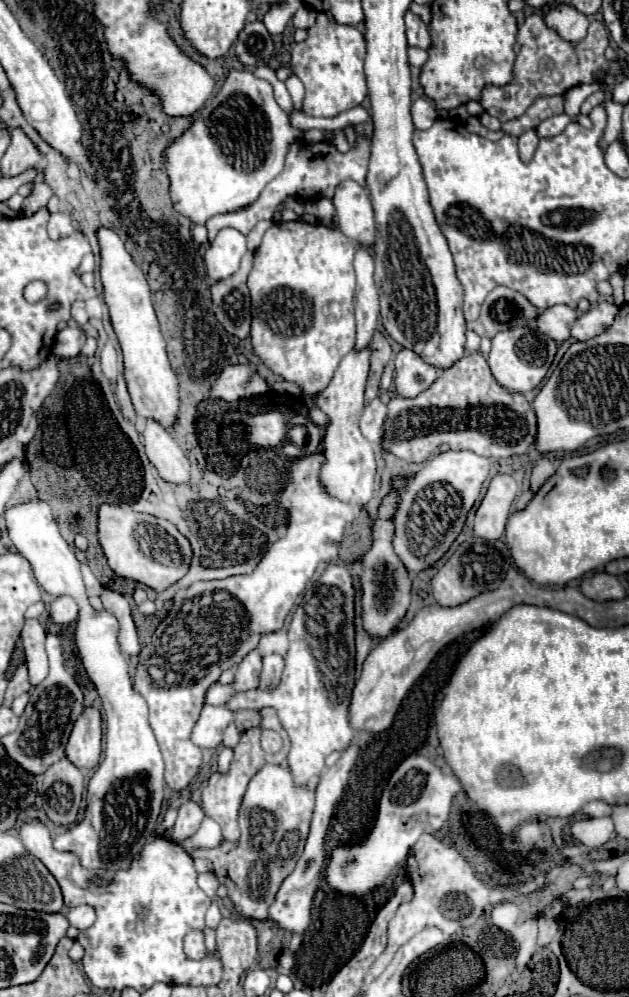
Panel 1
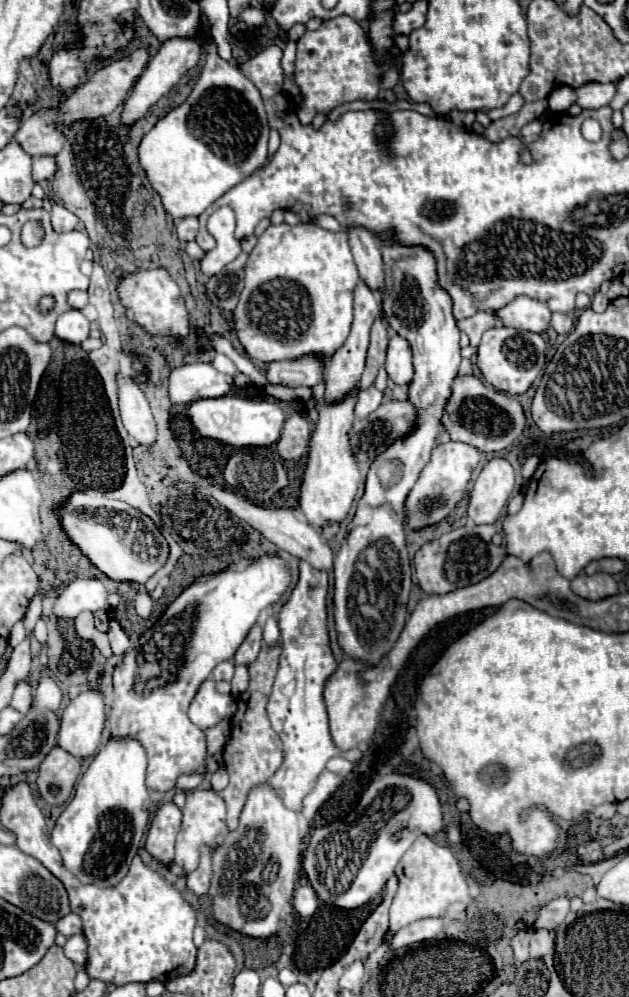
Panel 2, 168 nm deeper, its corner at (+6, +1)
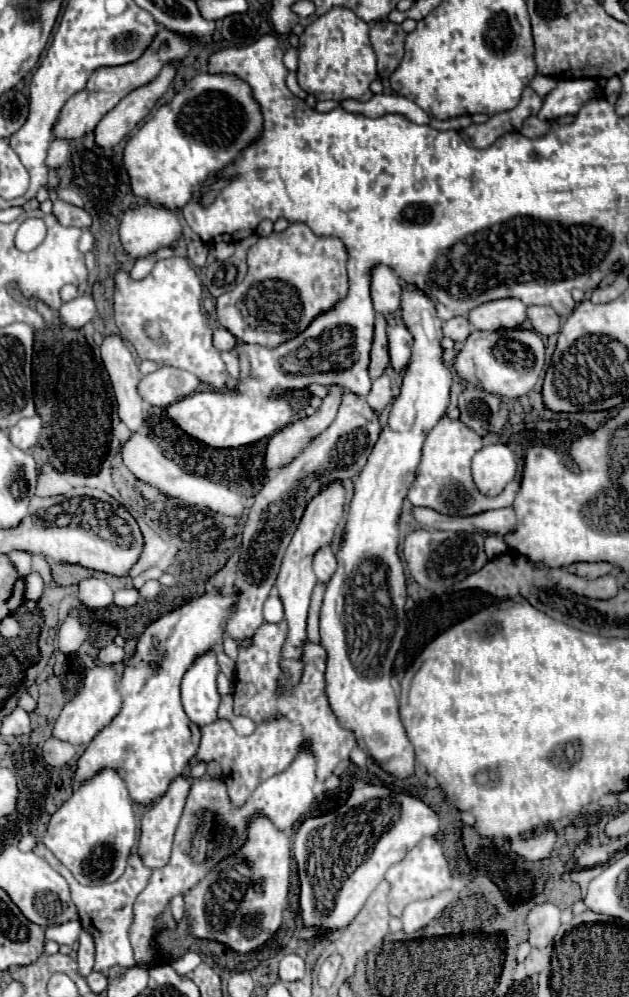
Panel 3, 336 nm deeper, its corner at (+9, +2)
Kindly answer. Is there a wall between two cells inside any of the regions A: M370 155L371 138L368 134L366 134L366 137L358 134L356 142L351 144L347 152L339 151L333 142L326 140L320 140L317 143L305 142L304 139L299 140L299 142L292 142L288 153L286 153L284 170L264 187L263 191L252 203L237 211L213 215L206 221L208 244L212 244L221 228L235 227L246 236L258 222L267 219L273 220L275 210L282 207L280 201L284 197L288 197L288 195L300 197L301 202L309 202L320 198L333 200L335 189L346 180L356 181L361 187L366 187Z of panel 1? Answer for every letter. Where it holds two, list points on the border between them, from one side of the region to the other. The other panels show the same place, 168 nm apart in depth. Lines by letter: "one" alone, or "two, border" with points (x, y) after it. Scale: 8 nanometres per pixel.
A: one

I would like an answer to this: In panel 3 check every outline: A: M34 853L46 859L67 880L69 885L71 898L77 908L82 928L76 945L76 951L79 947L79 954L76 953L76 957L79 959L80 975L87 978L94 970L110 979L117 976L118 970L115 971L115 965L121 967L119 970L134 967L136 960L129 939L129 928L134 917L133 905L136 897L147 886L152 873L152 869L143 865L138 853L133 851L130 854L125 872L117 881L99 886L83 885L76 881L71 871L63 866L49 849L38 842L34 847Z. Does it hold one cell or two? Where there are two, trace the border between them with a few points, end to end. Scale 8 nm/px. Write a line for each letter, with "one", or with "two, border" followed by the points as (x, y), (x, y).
A: two, border (82, 929), (84, 928), (93, 939), (95, 952), (92, 967), (94, 969)

